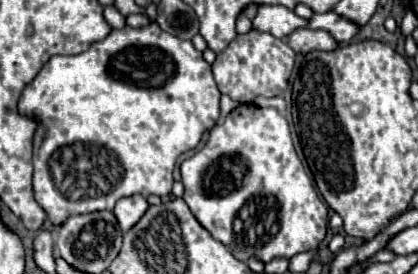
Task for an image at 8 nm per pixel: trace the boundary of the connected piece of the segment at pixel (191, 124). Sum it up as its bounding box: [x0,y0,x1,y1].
[18,22,220,226]

